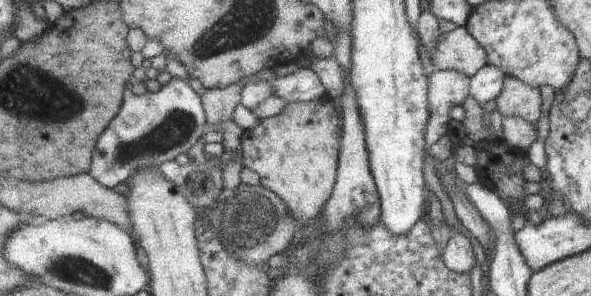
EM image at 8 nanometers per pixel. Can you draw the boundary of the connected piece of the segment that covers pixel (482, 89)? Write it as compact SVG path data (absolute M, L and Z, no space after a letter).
M491 64L483 67L475 77L470 79L470 95L481 106L488 101L496 100L503 93L506 76L506 72L502 68Z

